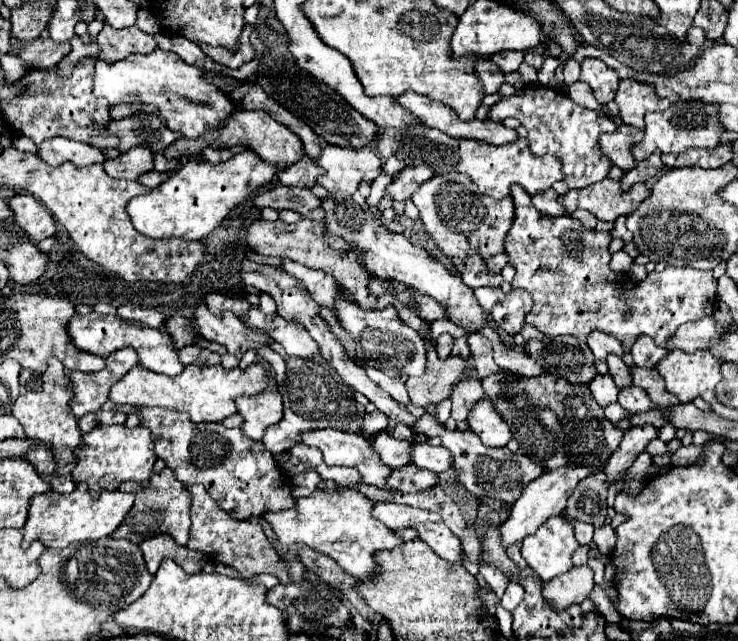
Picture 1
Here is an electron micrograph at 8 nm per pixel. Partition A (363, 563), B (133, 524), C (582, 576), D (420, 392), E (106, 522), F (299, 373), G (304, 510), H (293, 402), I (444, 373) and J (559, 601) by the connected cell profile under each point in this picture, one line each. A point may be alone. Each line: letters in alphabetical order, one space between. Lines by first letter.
A G
B
C J
D I
E
F H

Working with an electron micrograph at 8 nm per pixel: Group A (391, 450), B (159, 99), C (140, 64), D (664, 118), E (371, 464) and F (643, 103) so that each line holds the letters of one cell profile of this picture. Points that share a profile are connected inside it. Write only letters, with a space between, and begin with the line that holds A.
A
B C
D
E
F

